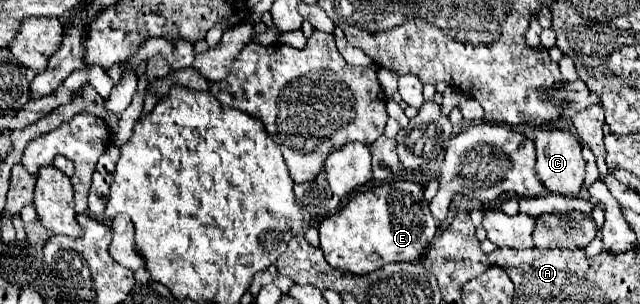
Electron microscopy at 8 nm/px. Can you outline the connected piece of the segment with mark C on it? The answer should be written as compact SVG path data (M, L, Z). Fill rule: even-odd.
M537 130L535 132L537 164L535 174L551 194L573 196L581 190L585 178L585 162L581 158L581 146L571 132L565 130Z

